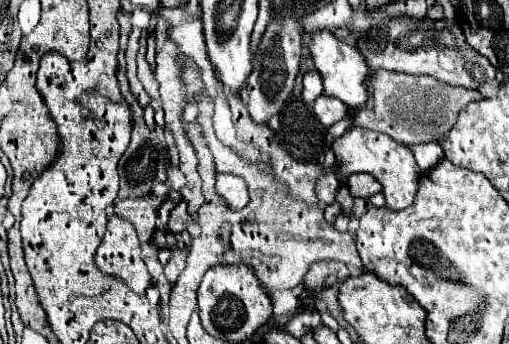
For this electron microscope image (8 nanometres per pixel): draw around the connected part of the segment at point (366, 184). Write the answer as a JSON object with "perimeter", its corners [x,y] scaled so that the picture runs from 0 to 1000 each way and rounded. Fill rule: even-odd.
{"perimeter":[[[695,503],[688,520],[688,567],[692,573],[731,573],[750,555],[750,538],[723,503]]]}

